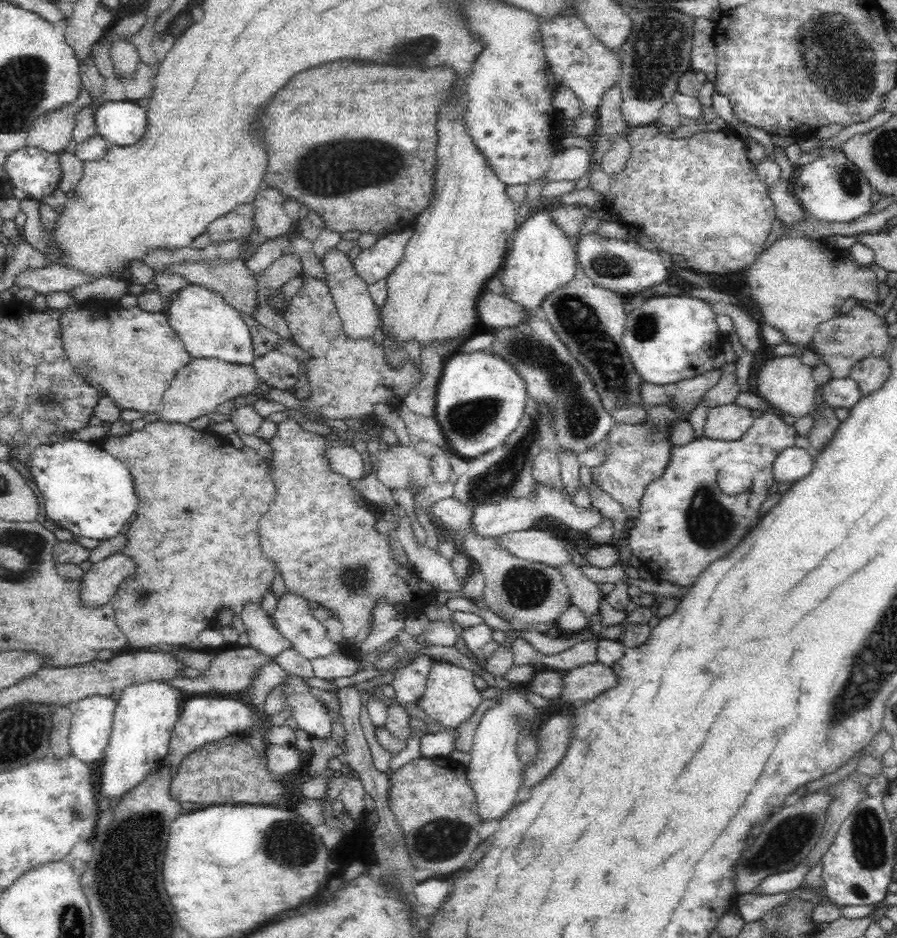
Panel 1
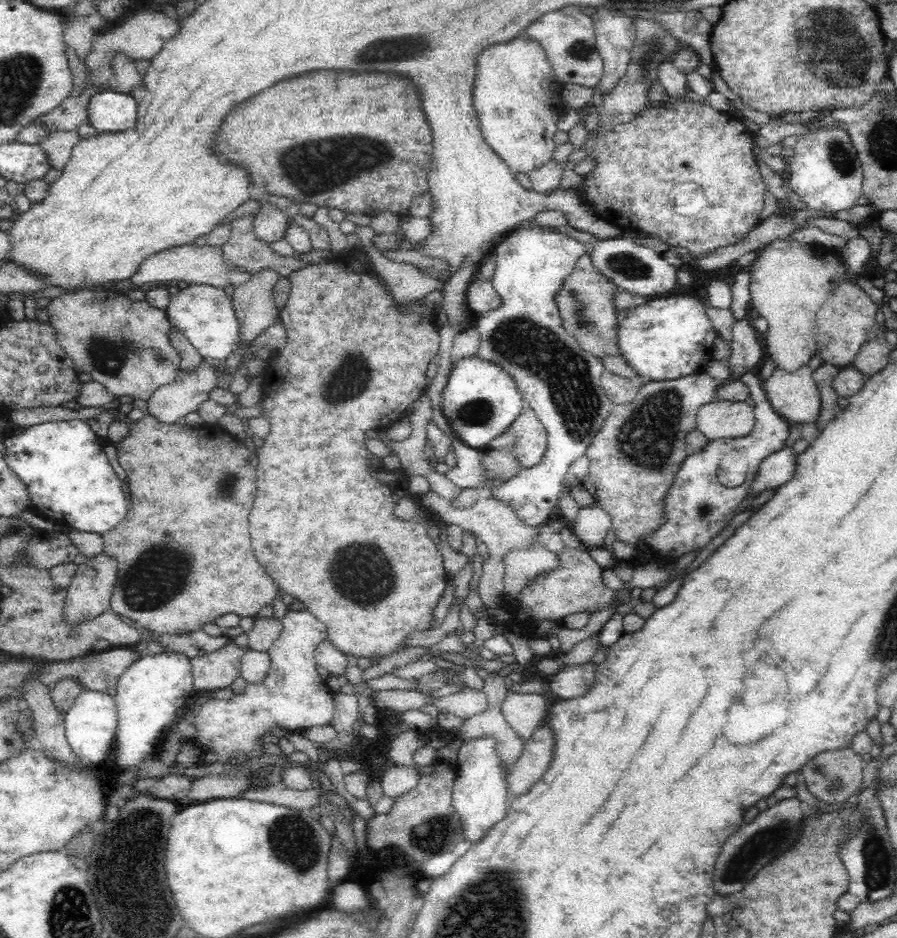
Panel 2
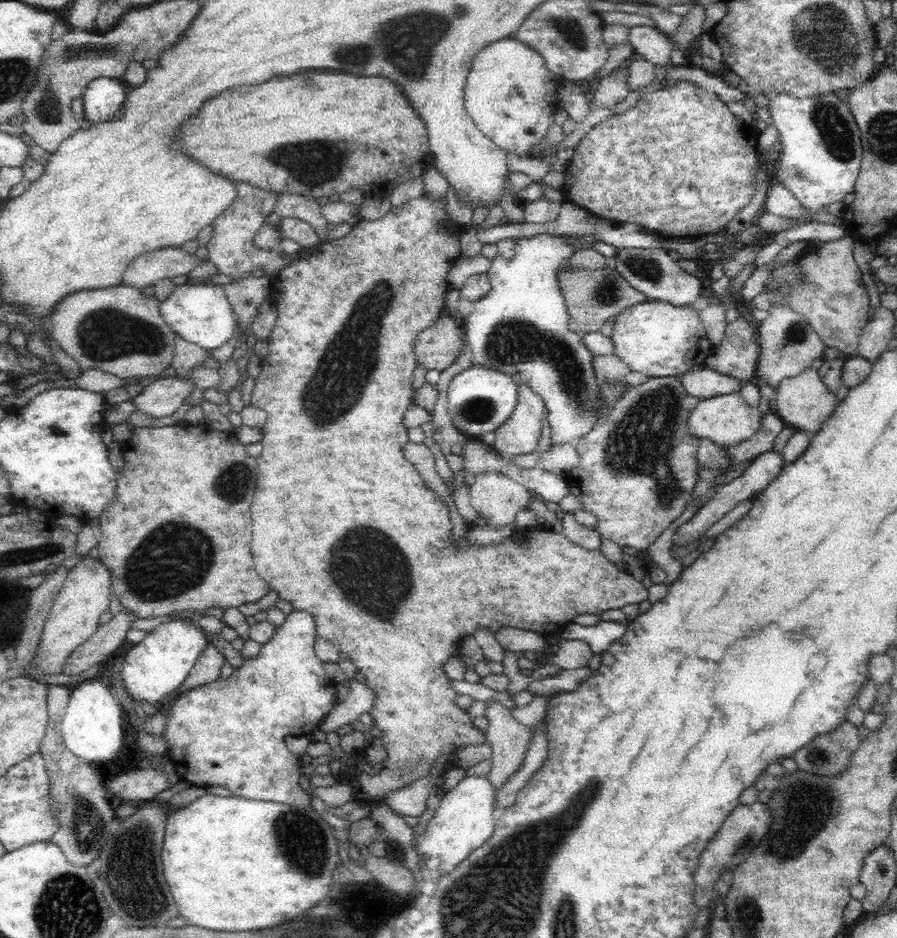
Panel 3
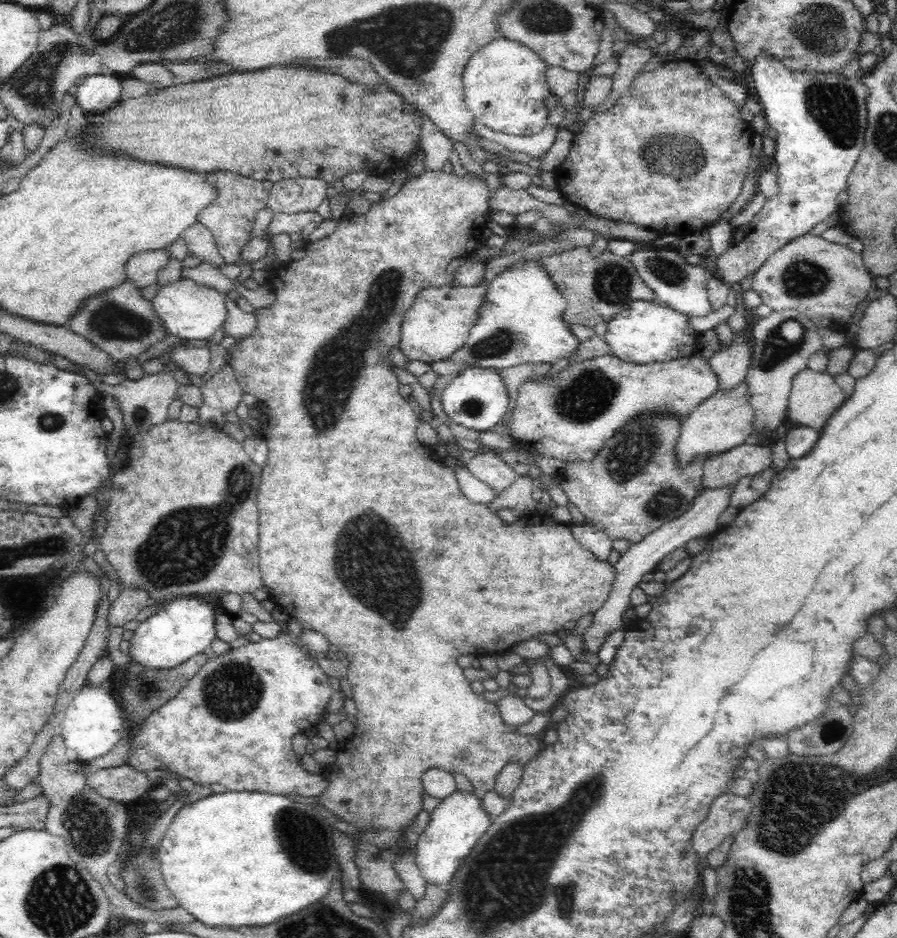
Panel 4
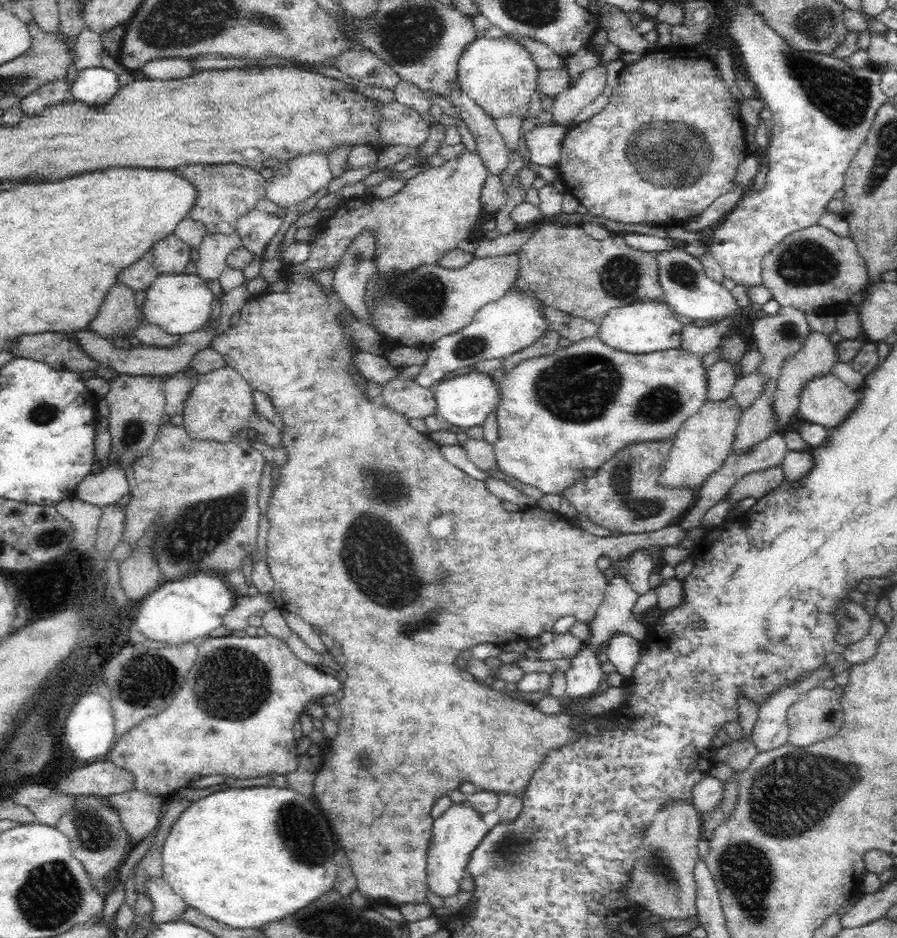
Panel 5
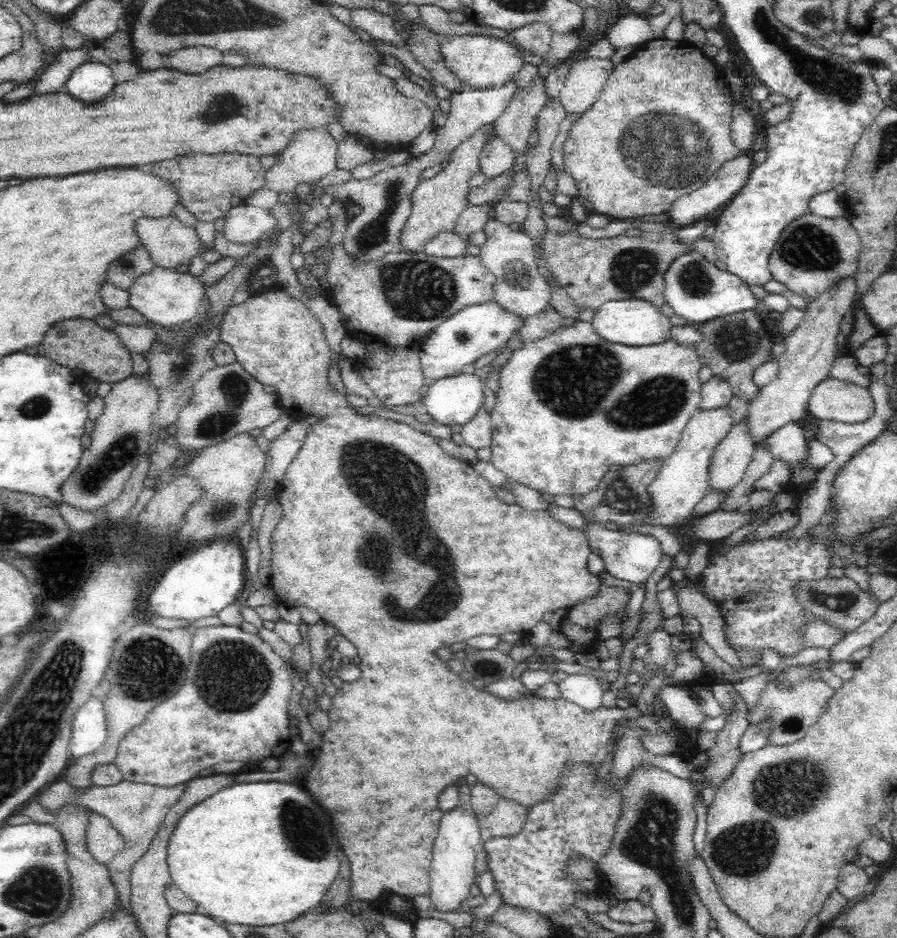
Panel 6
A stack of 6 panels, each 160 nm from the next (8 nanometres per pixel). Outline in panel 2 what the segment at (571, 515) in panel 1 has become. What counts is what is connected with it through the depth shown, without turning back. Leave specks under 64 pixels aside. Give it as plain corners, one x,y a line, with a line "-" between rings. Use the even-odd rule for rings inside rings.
544,227
517,228
515,232
504,235
496,243
491,253
495,255
495,269
491,278
501,303
480,313
476,320
476,330
480,332
480,346
478,357
490,362
506,374
510,375
518,387
525,404
538,415
540,423
545,427
548,443
543,457
530,468
521,467
508,480
495,486
490,492
499,500
510,502
518,519
524,521
529,527
540,527
552,516
554,508
558,508
559,498
563,489
560,486
562,477
568,472
570,463
585,454
592,438
604,426
604,420
612,402
601,386
603,363
592,353
582,349
580,343
564,329
560,309
556,305
556,294
560,290
566,276
575,267
576,261
584,254
592,251
593,244
579,242
562,235
558,230

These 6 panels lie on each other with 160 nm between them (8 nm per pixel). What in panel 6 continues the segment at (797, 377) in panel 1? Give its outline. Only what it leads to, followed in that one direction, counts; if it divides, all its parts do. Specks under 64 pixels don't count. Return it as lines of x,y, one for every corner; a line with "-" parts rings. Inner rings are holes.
826,378
812,392
807,410
820,421
855,424
869,420
874,409
875,401
869,388

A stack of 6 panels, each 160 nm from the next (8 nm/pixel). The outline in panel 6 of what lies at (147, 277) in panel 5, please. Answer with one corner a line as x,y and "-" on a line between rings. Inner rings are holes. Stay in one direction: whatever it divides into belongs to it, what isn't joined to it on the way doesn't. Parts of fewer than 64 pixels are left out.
138,244
110,262
105,275
108,282
128,290
134,280
151,271
154,266
146,247

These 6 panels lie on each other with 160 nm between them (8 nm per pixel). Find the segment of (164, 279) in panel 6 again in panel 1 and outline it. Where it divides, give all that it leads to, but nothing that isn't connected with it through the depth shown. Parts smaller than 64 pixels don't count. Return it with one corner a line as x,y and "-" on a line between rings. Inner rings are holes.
186,285
171,301
169,323
191,359
217,359
229,364
251,366
254,363
250,331
240,316
221,294
200,285

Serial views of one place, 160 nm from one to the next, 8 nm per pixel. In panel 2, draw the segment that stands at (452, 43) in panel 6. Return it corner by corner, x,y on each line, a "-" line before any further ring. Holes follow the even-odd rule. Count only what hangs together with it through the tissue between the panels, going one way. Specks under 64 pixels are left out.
525,35
512,38
508,42
493,44
485,48
476,58
476,74
473,82
473,107
477,114
479,129
484,140
506,162
516,174
540,168
544,162
553,158
555,143
553,136
557,131
558,118
566,106
562,99
563,83
556,81
550,61
542,47

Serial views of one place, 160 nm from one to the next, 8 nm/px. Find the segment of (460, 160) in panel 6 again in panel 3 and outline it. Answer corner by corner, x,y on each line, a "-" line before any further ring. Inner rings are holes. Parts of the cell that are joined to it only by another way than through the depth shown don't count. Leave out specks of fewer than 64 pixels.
420,194
418,198
412,198
412,200
408,200
404,202
404,204
400,204
398,208
390,209
384,216
380,219
376,220
364,220
361,219
358,223
356,223
350,230
349,234
346,234
344,237
339,239
332,239
322,241
311,248
306,260
296,260
288,265
286,265
283,269
279,270
277,275
270,277
271,279
271,292
270,298
273,299
274,308
277,308
276,312
276,320
274,320
274,326
272,326
272,330
270,330
270,336
268,336
265,348
261,355
261,367
260,374
258,374
258,378
256,378
254,382
254,388
252,388
252,396
250,396
250,402
253,406
260,408
266,411
267,419
266,424
264,424
264,428
262,429
262,450
261,454
257,459
257,469
258,469
258,482
256,484
256,494
254,494
254,504
252,504
252,530
254,530
254,538
252,538
252,556
253,563
255,564
256,572
260,575
260,578
268,584
271,590
274,590
276,594
278,594
279,598
282,600
286,600
286,602
290,602
294,607
294,611
306,611
309,612
314,619
315,622
315,633
317,636
321,636
325,640
328,640
334,647
338,649
339,652
346,652
348,656
350,656
351,661
354,663
354,666
357,668
357,672
362,674
362,682
367,687
369,692
373,693
373,699
371,705
369,706
369,714
372,716
372,722
378,730
380,730
380,736
378,736
378,740
381,742
381,745
384,746
383,752
385,755
379,761
370,761
368,759
368,755
366,755
366,751
364,748
356,751
352,754
355,757
354,762
352,762
352,766
344,767
342,774
339,776
339,780
342,783
346,783
351,788
351,796
352,800
357,799
358,801
382,801
385,799
388,794
392,794
392,792
396,792
396,790
400,790
402,788
408,788
408,786
412,786
414,782
418,782
418,780
422,780
422,778
426,778
430,772
432,772
432,768
436,766
436,760
438,758
446,758
447,762
444,764
449,764
454,759
454,754
456,754
456,750
460,750
460,748
464,748
464,746
478,746
483,742
486,742
486,732
482,732
480,728
476,728
474,726
474,718
470,716
470,712
466,708
460,708
458,706
458,690
454,690
452,688
452,679
448,676
448,672
444,669
444,664
448,662
448,658
454,657
454,654
458,654
460,651
460,646
463,642
463,638
465,636
472,636
476,634
478,630
488,630
488,632
492,632
492,634
496,634
496,632
500,632
502,628
506,627
514,627
522,630
532,630
538,633
545,634
547,637
555,637
559,629
562,628
563,625
569,623
576,618
576,616
580,616
581,614
597,614
600,615
602,612
606,612
606,610
612,610
612,608
622,608
626,603
640,603
643,600
648,598
648,589
644,588
644,584
642,581
638,581
634,579
631,575
625,574
624,572
620,572
618,568
616,568
616,564
610,562
604,555
602,555
600,549
599,550
584,550
581,546
574,544
568,540
568,537
562,532
557,534
556,532
549,531
547,528
542,529
540,524
537,526
528,528
524,531
516,530
516,535
510,535
506,537
505,540
496,541
494,543
470,543
468,541
471,536
471,531
474,528
475,524
466,523
466,531
458,540
454,540
454,522
450,519
449,508
444,504
444,500
438,496
438,492
434,492
424,484
424,480
420,477
420,472
414,468
408,460
406,460
406,456
404,456
404,446
406,446
406,442
409,442
409,428
407,424
404,423
404,412
409,409
411,404
411,398
413,396
414,388
411,386
412,384
412,376
414,374
414,368
417,367
416,359
414,359
414,355
412,352
412,339
413,336
419,331
423,329
425,326
429,325
429,322
432,319
437,317
437,314
441,311
441,308
444,307
444,296
448,291
448,281
446,279
446,274
448,274
448,270
452,268
454,262
461,257
462,255
462,241
460,241
460,236
466,228
462,228
461,226
457,226
458,222
454,220
454,216
452,214
448,214
448,200
445,198
434,198
434,196
428,196
428,194

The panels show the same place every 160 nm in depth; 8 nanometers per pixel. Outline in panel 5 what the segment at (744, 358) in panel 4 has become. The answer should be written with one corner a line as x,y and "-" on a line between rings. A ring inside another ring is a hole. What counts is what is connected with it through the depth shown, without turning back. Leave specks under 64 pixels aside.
718,361
706,371
706,401
723,402
731,398
736,384
736,373
730,364

